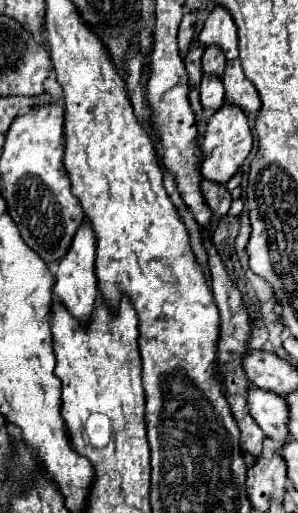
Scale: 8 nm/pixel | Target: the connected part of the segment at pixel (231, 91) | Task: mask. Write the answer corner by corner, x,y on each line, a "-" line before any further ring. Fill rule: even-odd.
240,59
226,61
226,71
222,75
222,83
226,89
226,103
238,105
246,115
256,113
260,109
260,97
256,87
246,79

